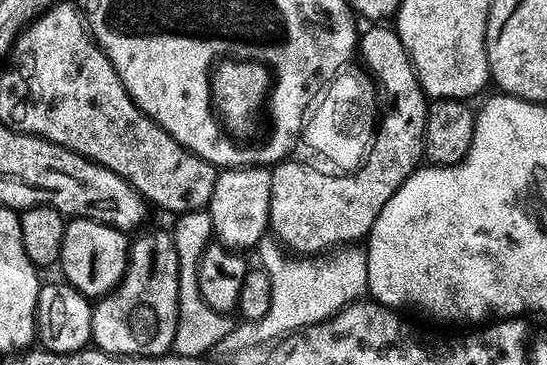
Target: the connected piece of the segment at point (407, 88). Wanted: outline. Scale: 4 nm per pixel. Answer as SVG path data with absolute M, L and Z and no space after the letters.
M373 25L369 32L359 39L359 59L364 70L373 76L378 88L383 92L383 114L379 119L379 130L375 140L377 155L373 155L373 163L357 179L324 179L311 170L296 167L292 161L278 163L272 168L273 184L271 185L271 217L269 226L272 234L277 234L276 242L288 249L297 257L313 257L320 251L344 248L346 245L357 245L368 240L373 222L387 205L389 198L403 186L422 166L425 159L425 122L429 116L430 100L421 87L417 71L413 67L411 57L397 35L389 25Z

